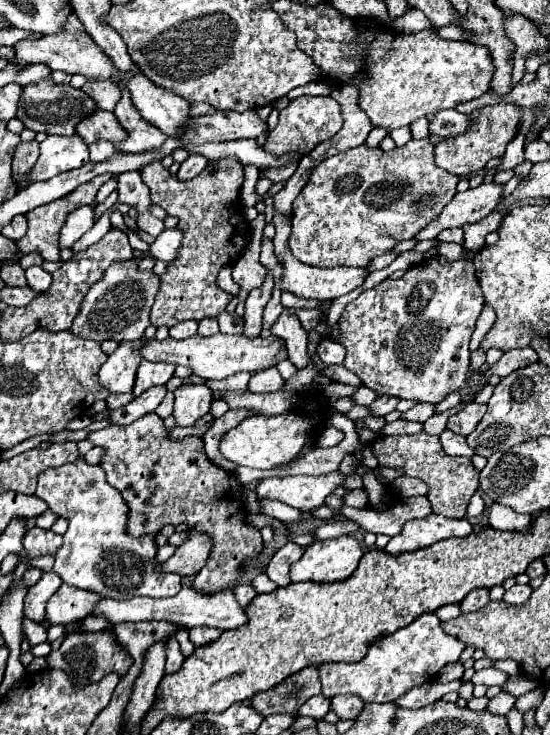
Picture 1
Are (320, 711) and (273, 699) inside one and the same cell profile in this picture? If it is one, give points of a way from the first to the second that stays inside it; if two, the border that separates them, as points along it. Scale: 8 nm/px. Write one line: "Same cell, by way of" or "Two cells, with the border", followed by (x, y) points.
Two cells, with the border (297, 715), (299, 707), (301, 707), (303, 703), (306, 703), (309, 699), (311, 699), (311, 697), (314, 697), (315, 695), (322, 694)

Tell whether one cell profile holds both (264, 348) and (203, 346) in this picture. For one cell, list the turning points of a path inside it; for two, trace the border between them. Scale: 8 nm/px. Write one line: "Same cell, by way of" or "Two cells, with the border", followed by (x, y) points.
Same cell, by way of (248, 348)

